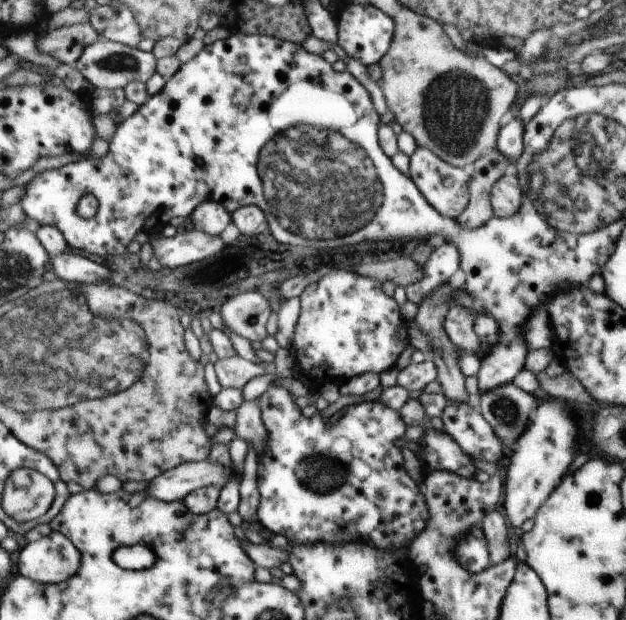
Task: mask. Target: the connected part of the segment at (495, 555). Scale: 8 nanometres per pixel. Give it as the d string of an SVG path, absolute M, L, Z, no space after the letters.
M492 508L479 522L481 531L485 533L488 565L490 567L503 563L509 557L513 557L512 553L509 553L508 550L508 535L506 535L506 521L504 519L498 511Z

